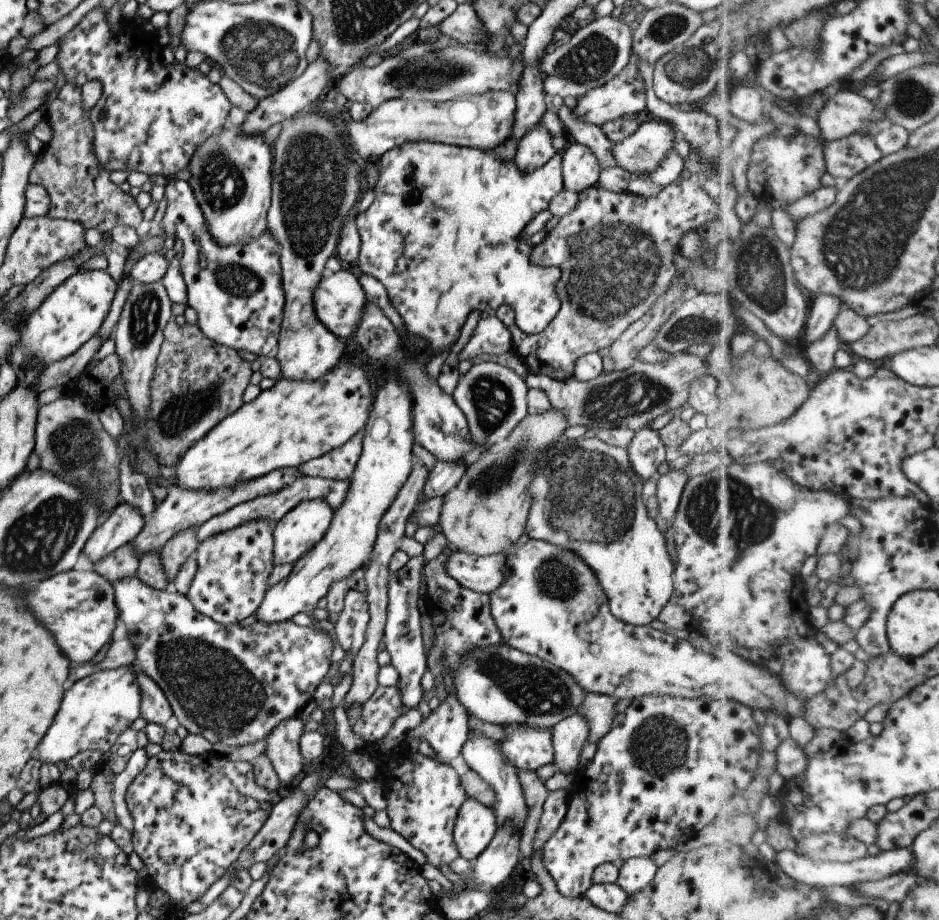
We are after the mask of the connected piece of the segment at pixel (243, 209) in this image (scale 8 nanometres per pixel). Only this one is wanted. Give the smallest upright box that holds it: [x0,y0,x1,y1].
[188,121,272,246]

